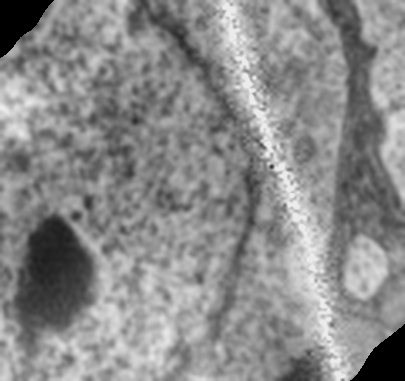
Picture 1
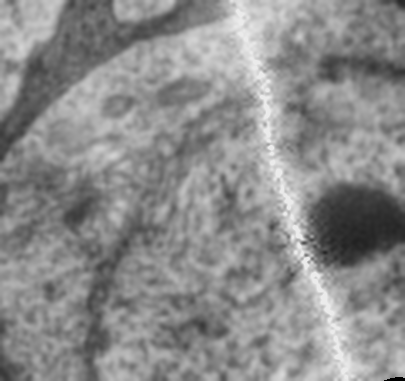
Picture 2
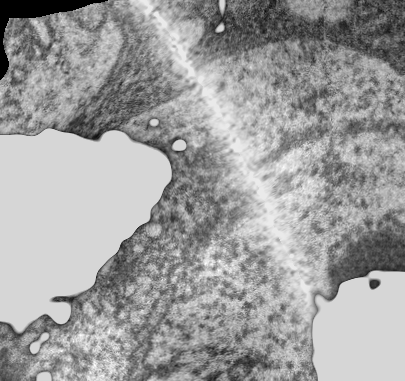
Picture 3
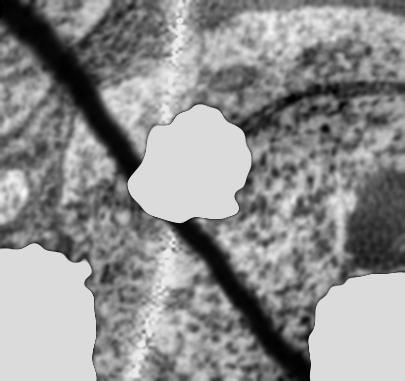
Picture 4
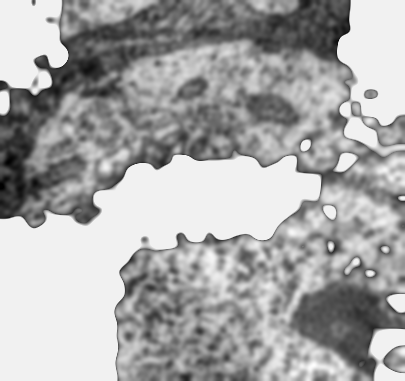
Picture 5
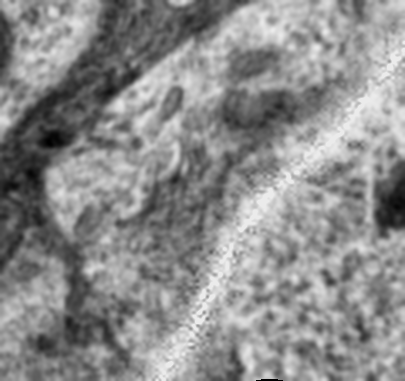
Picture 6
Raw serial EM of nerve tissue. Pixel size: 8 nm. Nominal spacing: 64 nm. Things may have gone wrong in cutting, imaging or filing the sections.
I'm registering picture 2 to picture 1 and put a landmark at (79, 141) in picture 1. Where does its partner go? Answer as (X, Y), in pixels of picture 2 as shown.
(249, 332)

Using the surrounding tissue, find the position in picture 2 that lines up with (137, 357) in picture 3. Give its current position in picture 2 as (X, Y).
(109, 289)

